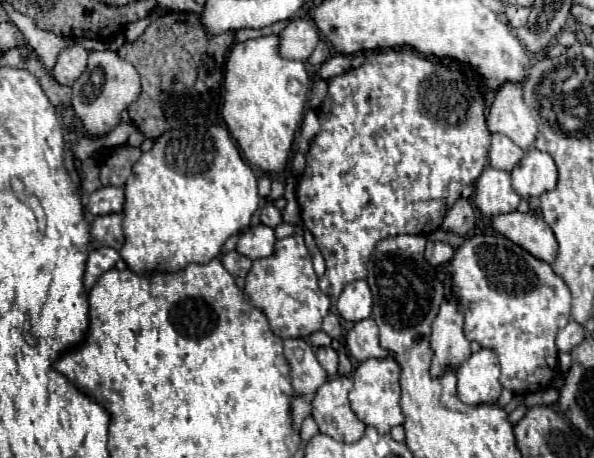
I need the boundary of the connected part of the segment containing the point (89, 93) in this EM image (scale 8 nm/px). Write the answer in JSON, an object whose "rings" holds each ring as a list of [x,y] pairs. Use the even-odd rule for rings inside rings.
{"rings":[[[104,50],[104,52],[92,52],[88,56],[88,66],[82,72],[82,76],[72,86],[72,106],[76,116],[82,120],[84,128],[100,138],[114,130],[114,126],[120,122],[120,112],[126,110],[140,94],[140,78],[134,66],[130,66],[126,60],[122,60],[116,52]]]}

